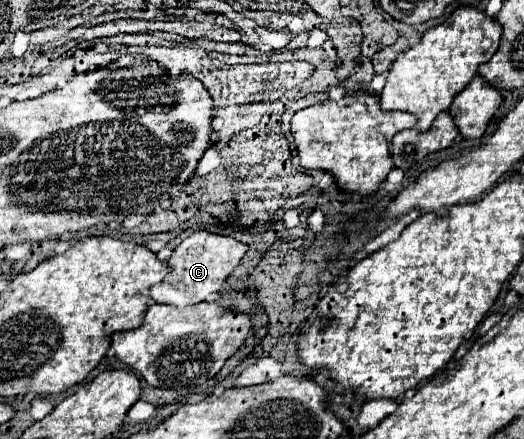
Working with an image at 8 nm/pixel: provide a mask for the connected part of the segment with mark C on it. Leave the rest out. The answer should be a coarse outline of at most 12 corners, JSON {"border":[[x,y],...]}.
{"border":[[193,232],[151,300],[191,306],[219,300],[247,246]]}

